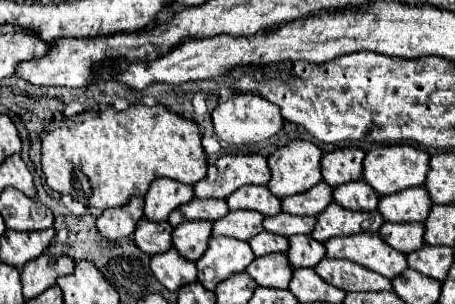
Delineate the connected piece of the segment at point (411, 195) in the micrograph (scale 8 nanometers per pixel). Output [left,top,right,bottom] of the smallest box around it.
[378,186,432,222]

